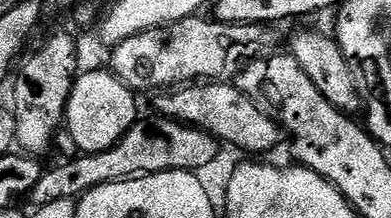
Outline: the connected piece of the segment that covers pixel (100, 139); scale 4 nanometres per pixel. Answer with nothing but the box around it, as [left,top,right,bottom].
[64,69,140,153]

